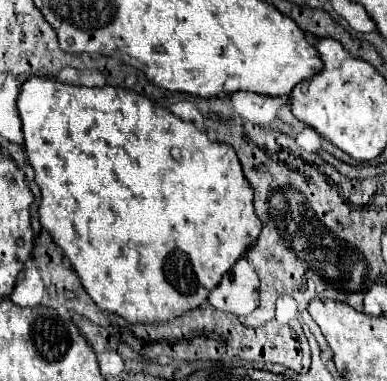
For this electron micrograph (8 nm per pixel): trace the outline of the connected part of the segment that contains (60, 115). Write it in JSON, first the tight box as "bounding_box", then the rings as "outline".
{"bounding_box":[17,76,261,322],"outline":[[[33,76],[21,84],[21,94],[17,100],[23,134],[25,134],[25,152],[35,170],[35,182],[41,188],[41,204],[39,204],[39,220],[43,228],[51,234],[53,242],[65,252],[73,270],[77,272],[83,288],[93,298],[93,302],[107,312],[119,314],[129,322],[167,322],[181,316],[187,310],[199,308],[207,302],[209,292],[221,282],[223,274],[227,274],[233,264],[247,254],[247,250],[257,242],[261,232],[261,222],[253,208],[253,188],[241,172],[239,158],[229,144],[211,142],[207,132],[199,130],[193,122],[185,122],[171,114],[167,108],[157,108],[149,98],[137,94],[127,88],[85,88],[61,84],[51,78]]]}

